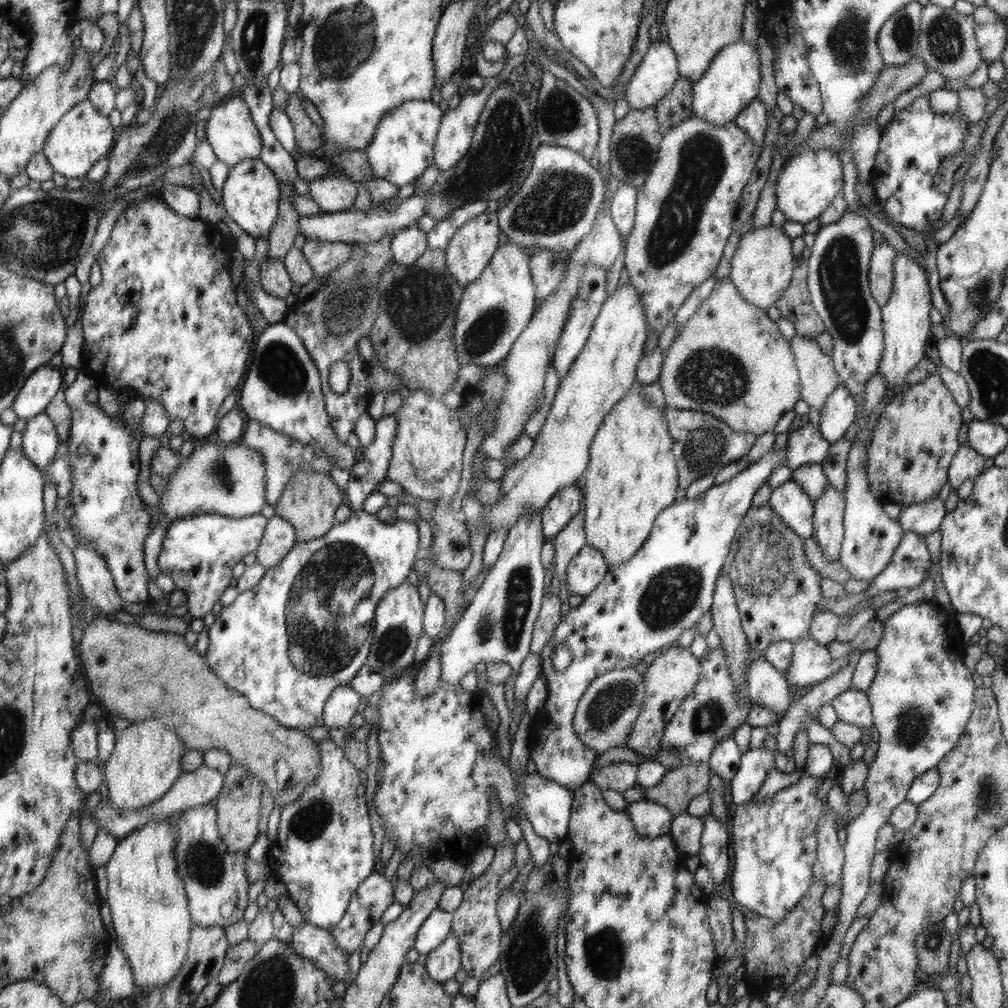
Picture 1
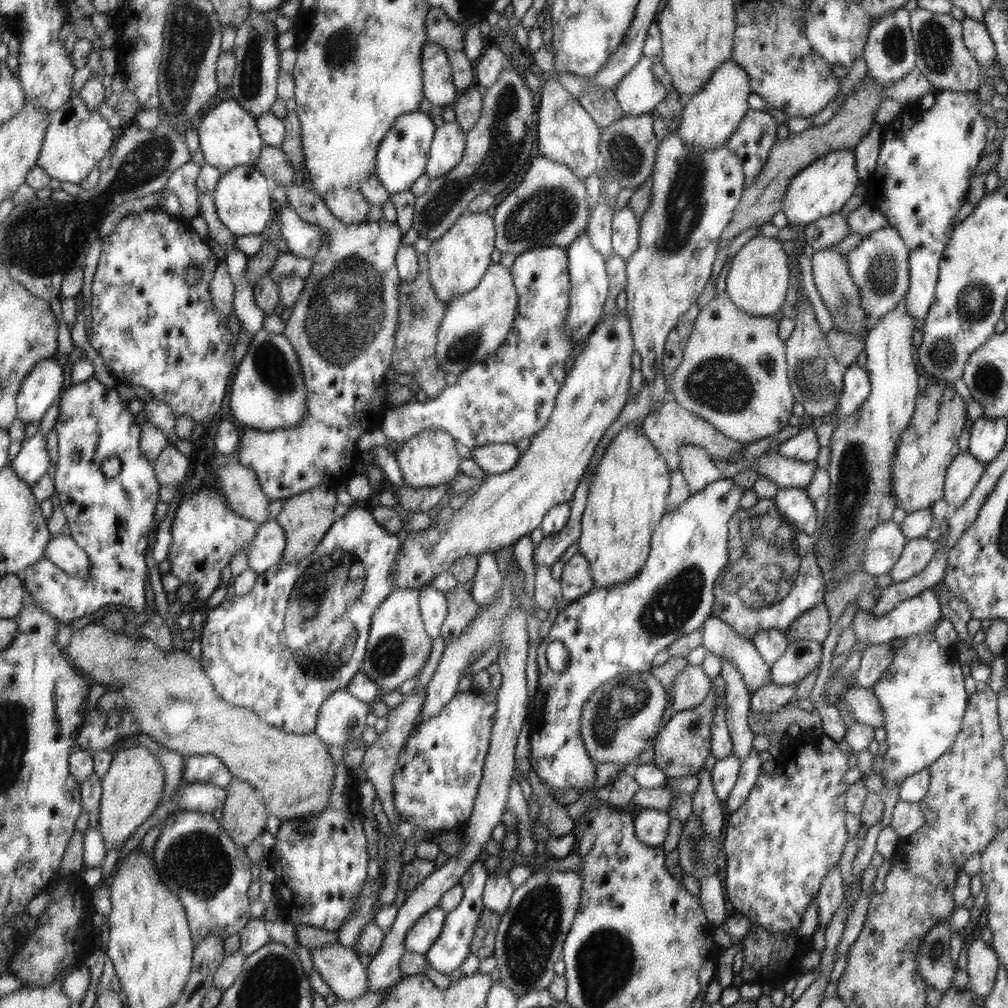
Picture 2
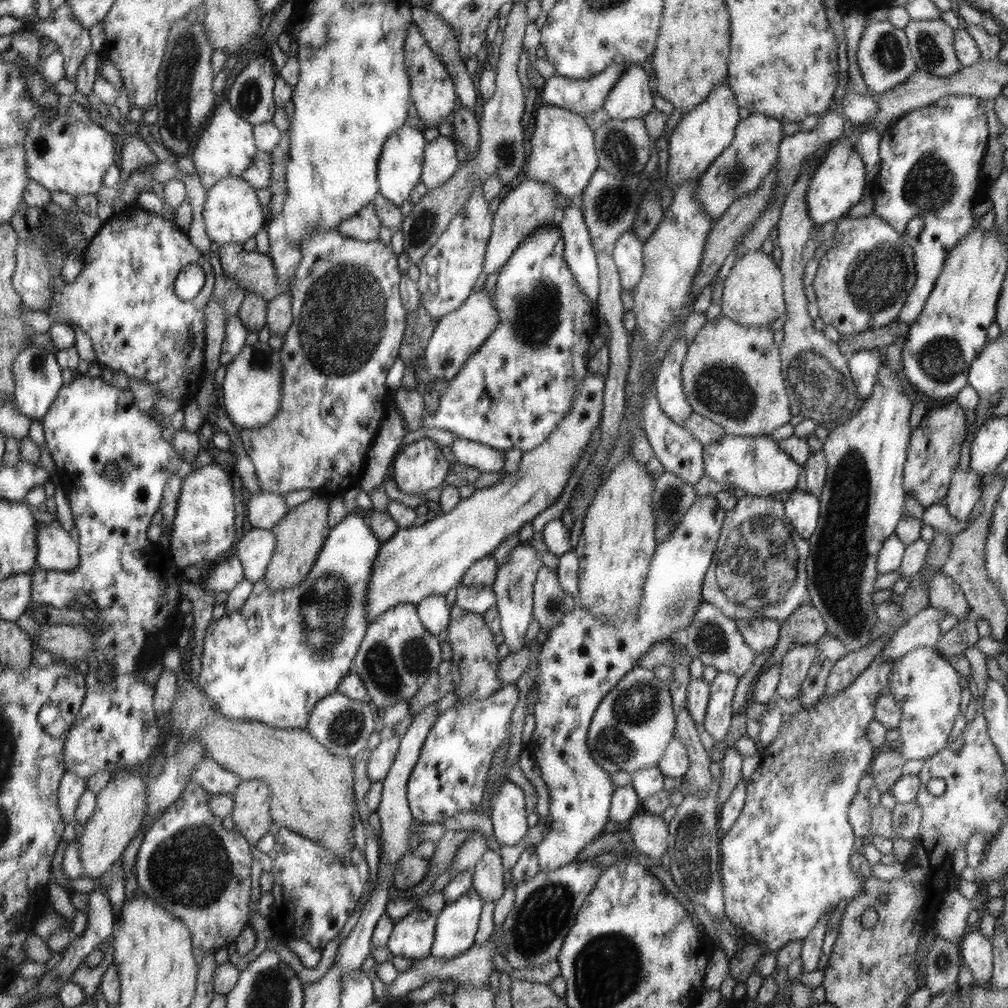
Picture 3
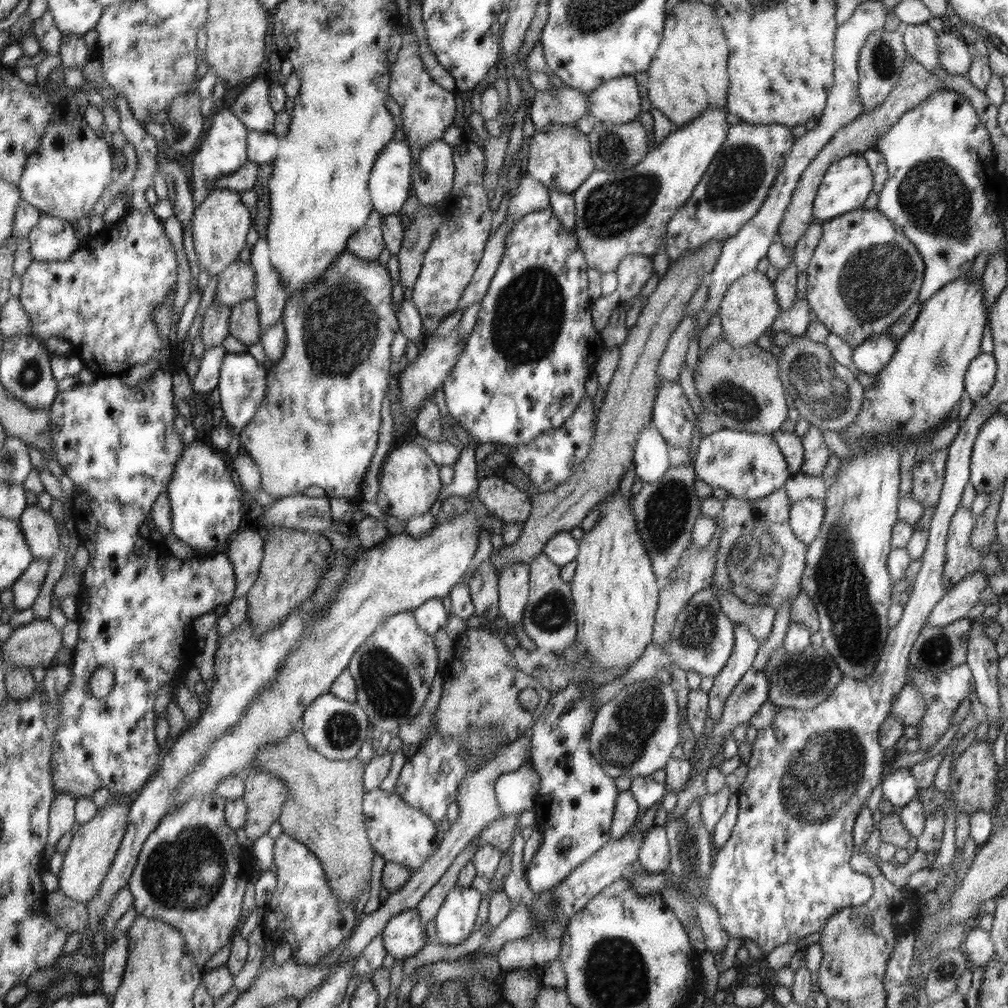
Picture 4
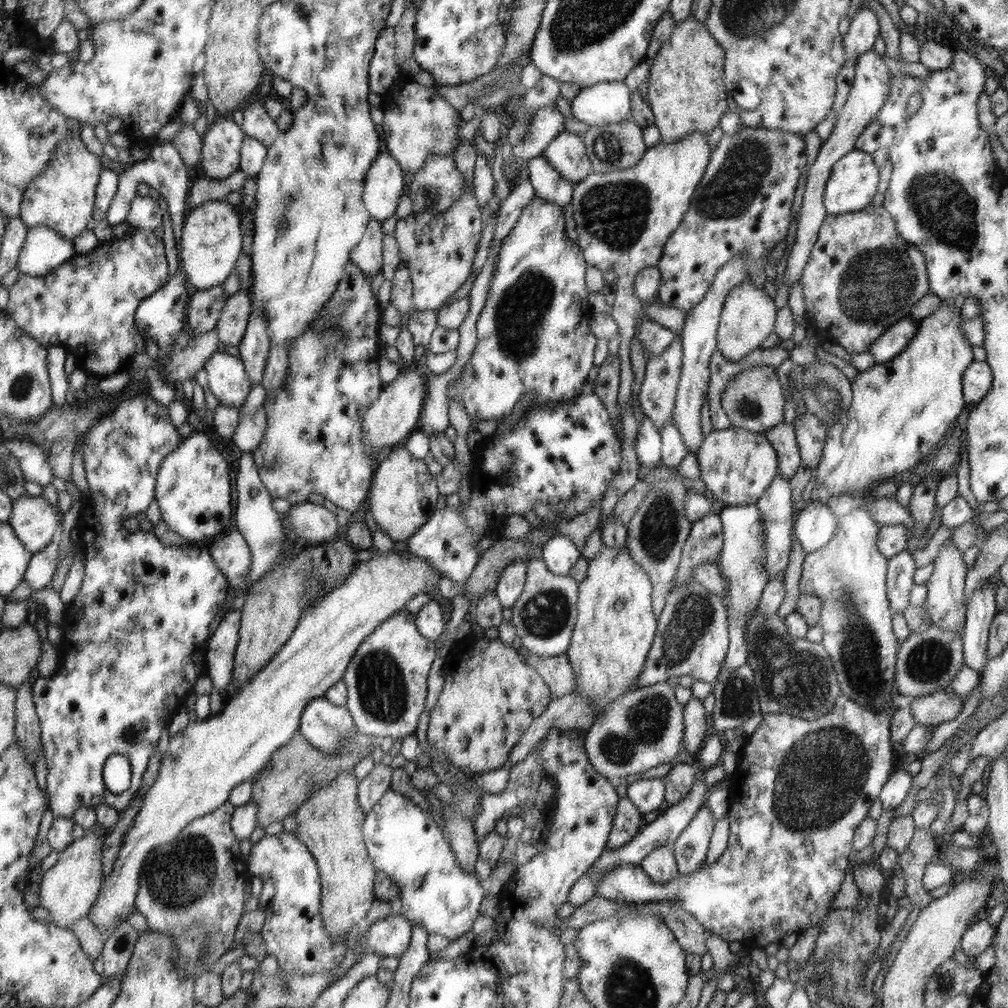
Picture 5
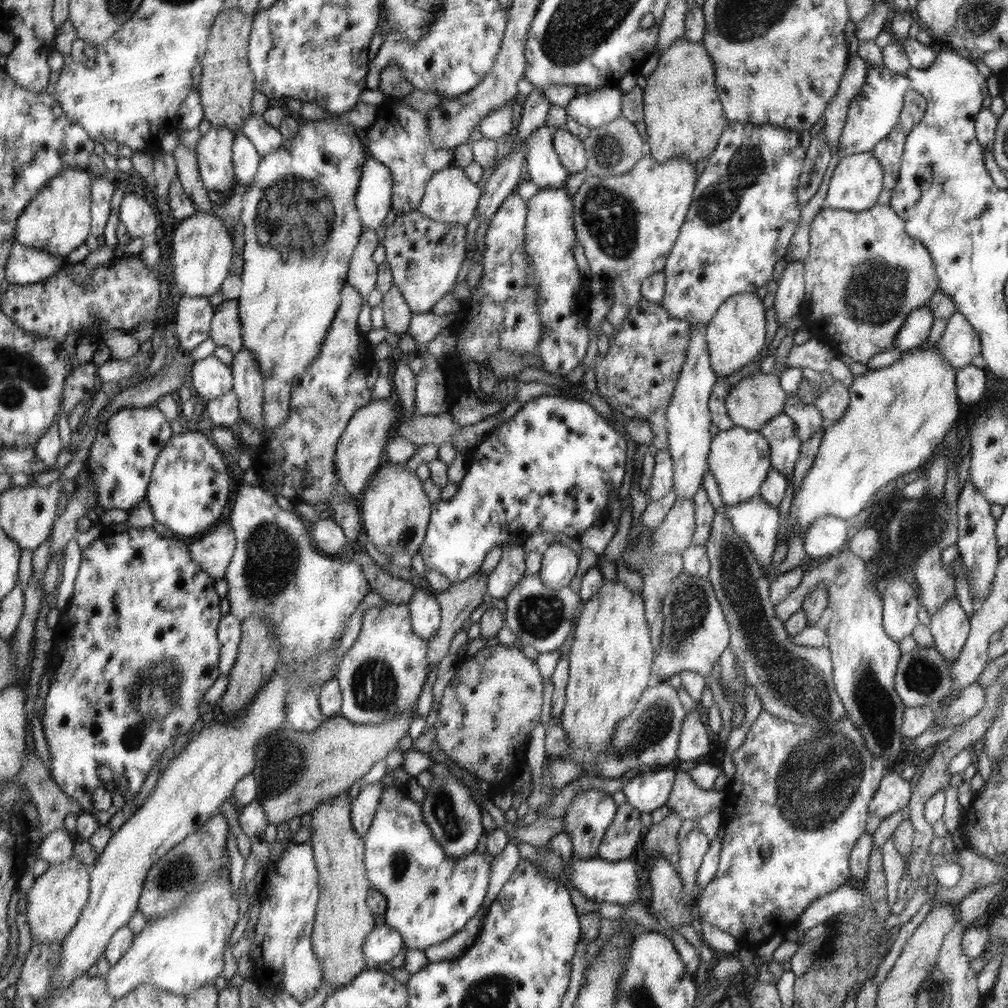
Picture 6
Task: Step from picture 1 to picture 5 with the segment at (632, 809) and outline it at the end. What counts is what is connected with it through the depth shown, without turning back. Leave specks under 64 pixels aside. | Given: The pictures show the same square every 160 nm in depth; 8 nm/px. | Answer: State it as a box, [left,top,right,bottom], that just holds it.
[640,846,679,884]

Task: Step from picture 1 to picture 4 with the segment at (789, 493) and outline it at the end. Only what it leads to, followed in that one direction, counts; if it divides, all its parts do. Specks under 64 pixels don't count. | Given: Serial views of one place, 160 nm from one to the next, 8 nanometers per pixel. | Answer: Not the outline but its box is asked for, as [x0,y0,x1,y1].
[789,498,825,543]

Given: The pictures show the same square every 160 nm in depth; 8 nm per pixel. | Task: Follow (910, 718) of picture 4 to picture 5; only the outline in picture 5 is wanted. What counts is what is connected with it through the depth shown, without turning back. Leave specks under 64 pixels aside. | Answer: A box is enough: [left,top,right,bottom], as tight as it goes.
[904,689,966,726]

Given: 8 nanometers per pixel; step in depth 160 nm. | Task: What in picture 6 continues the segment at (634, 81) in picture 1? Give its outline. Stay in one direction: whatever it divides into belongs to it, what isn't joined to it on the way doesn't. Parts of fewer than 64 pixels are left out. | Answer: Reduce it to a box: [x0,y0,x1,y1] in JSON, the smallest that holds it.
[565,86,624,130]

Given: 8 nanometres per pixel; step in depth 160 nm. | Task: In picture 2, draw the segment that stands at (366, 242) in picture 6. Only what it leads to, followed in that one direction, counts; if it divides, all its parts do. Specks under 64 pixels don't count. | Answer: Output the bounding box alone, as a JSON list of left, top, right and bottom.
[324,187,370,224]

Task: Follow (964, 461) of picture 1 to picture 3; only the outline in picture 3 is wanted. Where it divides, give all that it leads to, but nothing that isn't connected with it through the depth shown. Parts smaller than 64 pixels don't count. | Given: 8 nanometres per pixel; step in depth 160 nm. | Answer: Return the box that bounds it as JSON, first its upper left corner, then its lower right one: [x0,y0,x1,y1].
[943,469,984,524]

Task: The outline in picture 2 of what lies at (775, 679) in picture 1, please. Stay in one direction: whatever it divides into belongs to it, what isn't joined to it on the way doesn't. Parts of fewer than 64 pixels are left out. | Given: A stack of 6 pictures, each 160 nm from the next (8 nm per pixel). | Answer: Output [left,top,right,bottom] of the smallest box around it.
[701,614,772,692]

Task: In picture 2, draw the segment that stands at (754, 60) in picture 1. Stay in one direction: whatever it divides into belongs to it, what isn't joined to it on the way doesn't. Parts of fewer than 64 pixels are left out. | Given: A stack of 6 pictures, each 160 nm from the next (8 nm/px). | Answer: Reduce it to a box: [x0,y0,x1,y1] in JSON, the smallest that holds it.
[676,58,752,152]

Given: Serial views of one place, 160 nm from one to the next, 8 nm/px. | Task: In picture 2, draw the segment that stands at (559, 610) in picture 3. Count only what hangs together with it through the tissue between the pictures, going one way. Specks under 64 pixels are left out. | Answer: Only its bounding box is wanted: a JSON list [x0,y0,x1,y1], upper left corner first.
[533,566,563,611]

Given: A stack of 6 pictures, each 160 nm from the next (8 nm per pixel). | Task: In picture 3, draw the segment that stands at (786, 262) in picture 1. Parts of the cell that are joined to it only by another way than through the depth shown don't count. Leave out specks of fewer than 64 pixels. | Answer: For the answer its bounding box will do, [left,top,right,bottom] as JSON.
[721,248,788,328]

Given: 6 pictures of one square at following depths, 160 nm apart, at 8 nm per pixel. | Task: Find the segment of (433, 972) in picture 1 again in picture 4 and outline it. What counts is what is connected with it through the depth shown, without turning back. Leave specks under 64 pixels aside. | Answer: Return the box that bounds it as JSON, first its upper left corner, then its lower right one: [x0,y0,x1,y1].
[434,883,482,948]

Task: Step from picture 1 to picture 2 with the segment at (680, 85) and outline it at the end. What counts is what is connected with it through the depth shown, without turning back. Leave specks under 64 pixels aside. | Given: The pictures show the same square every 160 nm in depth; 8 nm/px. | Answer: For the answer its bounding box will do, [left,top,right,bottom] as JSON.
[650,87,685,141]

